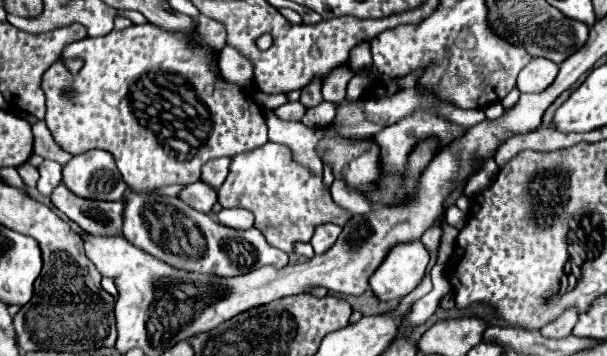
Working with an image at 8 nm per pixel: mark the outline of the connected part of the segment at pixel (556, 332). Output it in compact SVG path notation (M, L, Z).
M568 308L568 310L562 312L562 316L552 320L550 324L542 326L540 332L544 336L550 336L550 338L564 338L564 336L568 336L572 332L576 322L578 322L578 310L576 308Z

